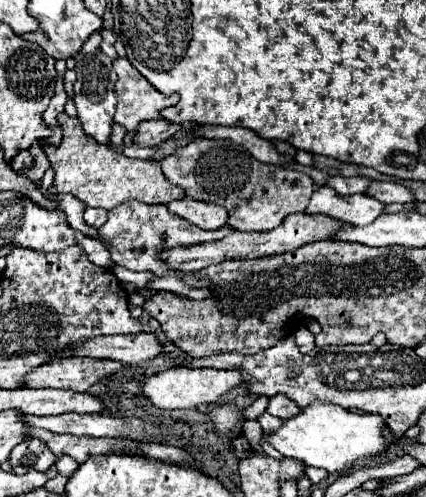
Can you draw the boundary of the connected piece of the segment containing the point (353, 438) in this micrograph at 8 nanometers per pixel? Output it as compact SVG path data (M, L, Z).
M312 402L296 416L284 420L278 430L266 434L266 442L284 458L296 458L306 466L324 468L328 472L346 472L356 460L378 458L380 450L388 448L382 428L384 418L378 418L378 414L352 414L328 402Z

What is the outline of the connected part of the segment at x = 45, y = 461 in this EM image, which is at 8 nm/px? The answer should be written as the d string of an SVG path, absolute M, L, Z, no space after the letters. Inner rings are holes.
M22 440L12 448L8 462L12 464L12 472L22 476L28 470L46 472L54 464L54 454L40 440Z

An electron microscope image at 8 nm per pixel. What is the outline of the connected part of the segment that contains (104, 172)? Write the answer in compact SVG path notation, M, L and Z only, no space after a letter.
M66 116L60 120L62 120L60 122L62 144L58 148L54 146L44 148L52 162L52 168L56 170L54 178L56 194L68 192L74 194L78 200L82 200L86 206L98 206L104 210L112 210L114 206L126 200L138 200L144 204L168 204L172 200L184 198L184 190L172 186L162 174L162 168L156 166L156 162L128 158L116 150L110 150L104 144L94 142L84 134L78 118Z

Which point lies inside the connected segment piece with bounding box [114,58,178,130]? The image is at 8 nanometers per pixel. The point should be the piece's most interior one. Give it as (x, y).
(137, 102)

